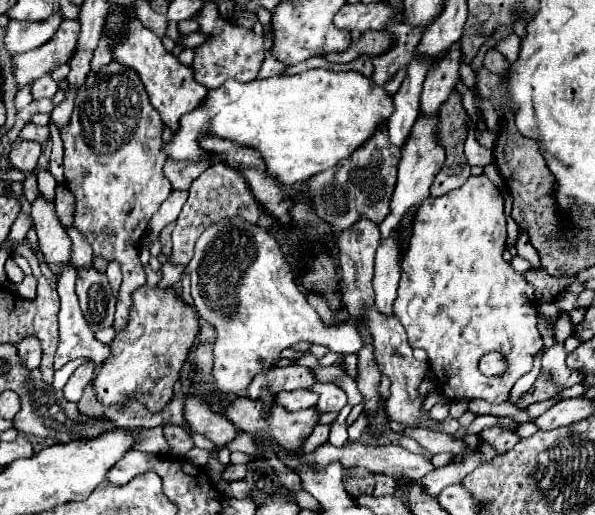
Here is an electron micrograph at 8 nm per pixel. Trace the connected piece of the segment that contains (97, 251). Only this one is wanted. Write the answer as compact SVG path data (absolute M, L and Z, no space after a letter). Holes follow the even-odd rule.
M118 62L104 66L96 74L88 74L84 88L80 88L76 96L76 108L72 112L72 124L62 132L64 140L64 176L68 190L76 196L76 212L74 212L74 228L88 240L94 250L94 256L104 258L106 262L116 260L122 268L124 282L120 290L120 304L124 304L124 312L116 312L116 332L124 328L128 322L130 294L146 284L146 272L140 264L140 240L144 236L146 224L152 214L160 208L160 204L172 192L170 182L164 178L164 154L160 152L162 144L162 126L158 136L158 124L162 124L158 112L152 108L148 94L130 68L124 68ZM144 144L148 144L148 152L144 152Z

